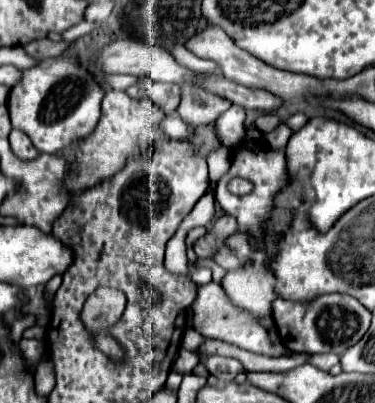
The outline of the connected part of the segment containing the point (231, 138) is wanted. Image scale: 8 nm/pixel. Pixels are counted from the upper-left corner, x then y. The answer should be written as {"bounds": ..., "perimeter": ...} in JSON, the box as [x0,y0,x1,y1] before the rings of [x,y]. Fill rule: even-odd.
{"bounds":[213,104,245,148],"perimeter":[[[234,104],[225,114],[221,114],[213,126],[219,138],[219,144],[223,144],[225,148],[233,148],[245,136],[245,118],[245,110]]]}

